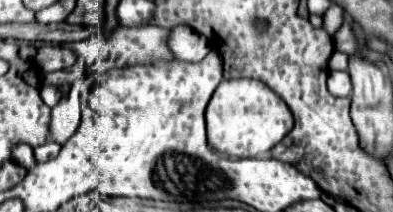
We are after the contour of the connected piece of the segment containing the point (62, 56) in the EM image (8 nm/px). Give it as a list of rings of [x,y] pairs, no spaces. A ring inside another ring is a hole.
[[[41,47],[41,49],[37,49],[37,55],[35,55],[35,63],[43,73],[67,69],[75,61],[77,61],[75,53],[69,49],[63,49],[63,47]]]

